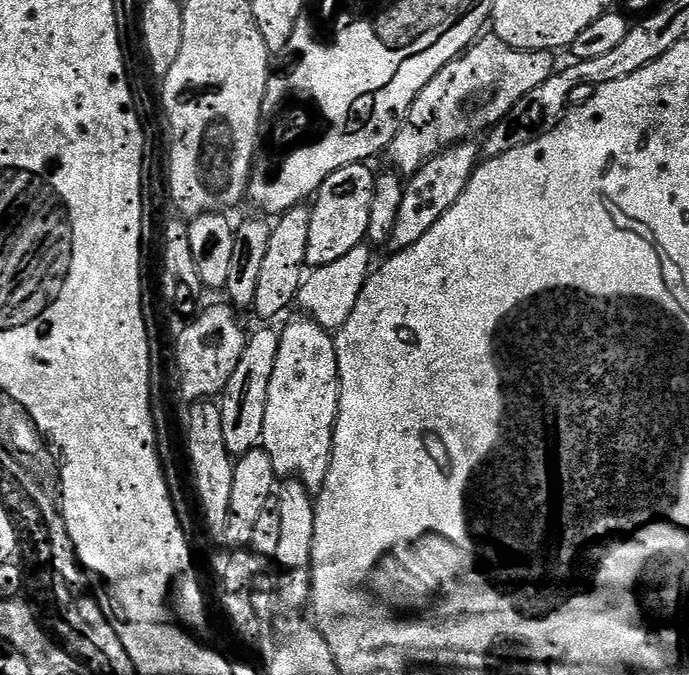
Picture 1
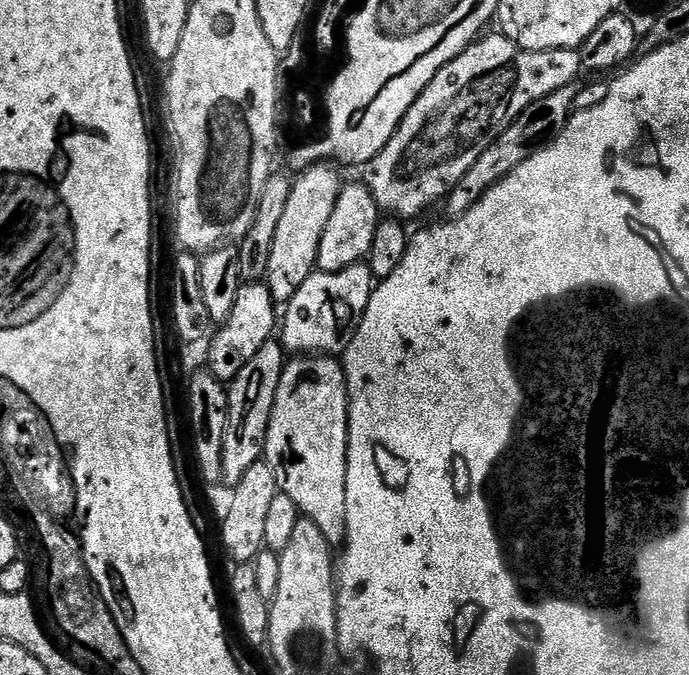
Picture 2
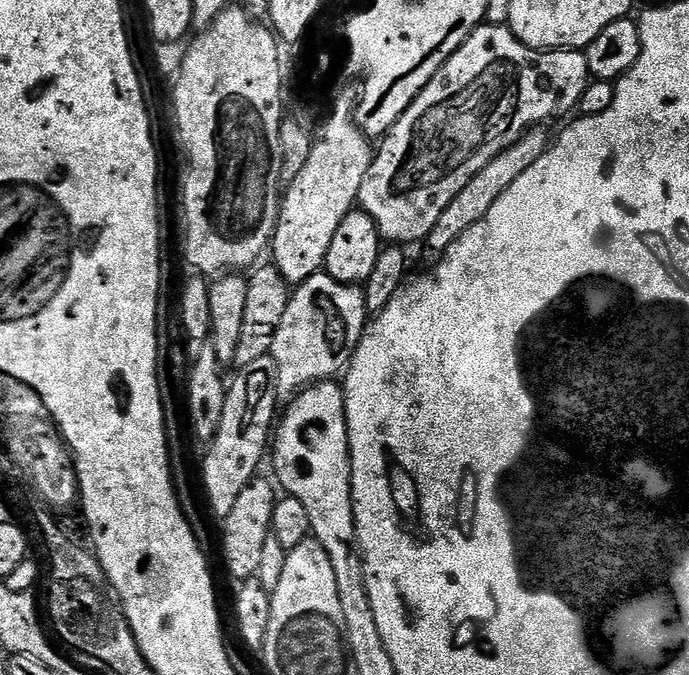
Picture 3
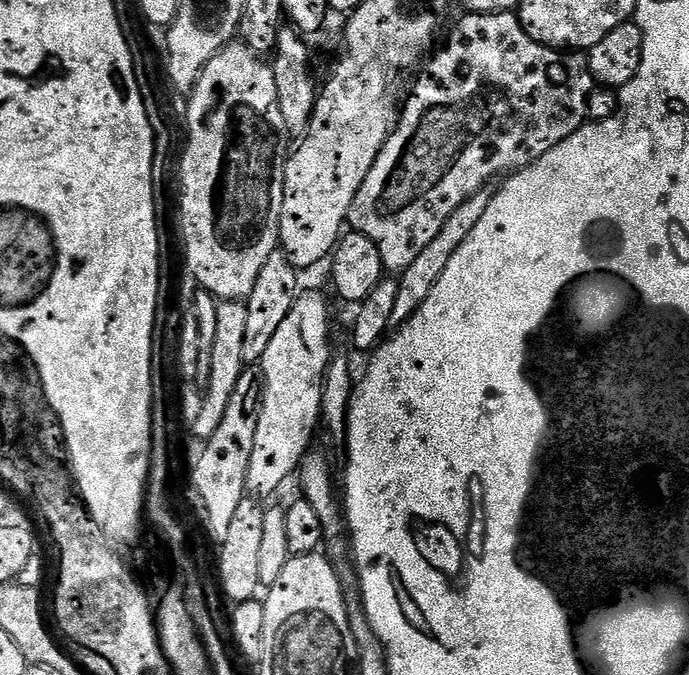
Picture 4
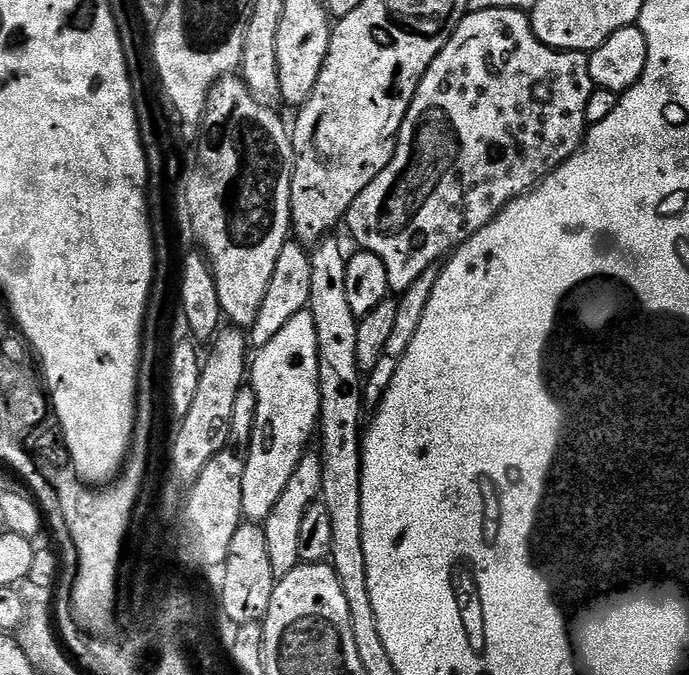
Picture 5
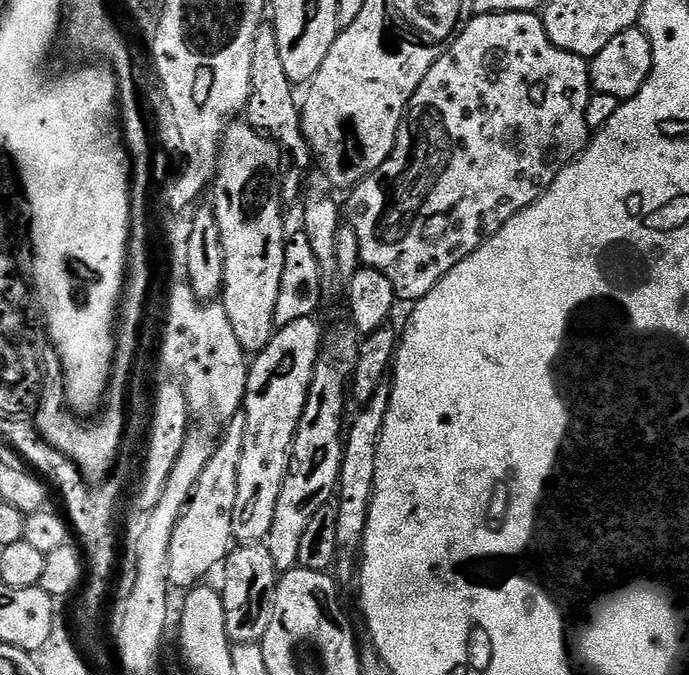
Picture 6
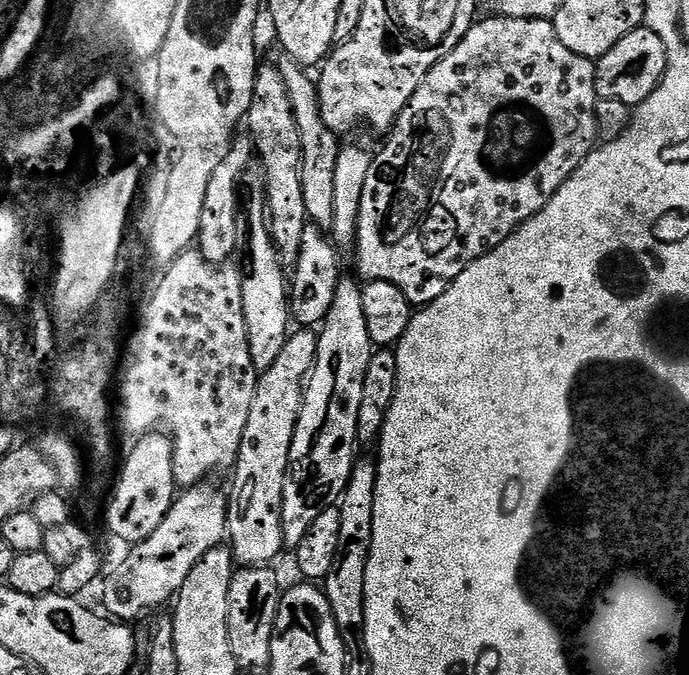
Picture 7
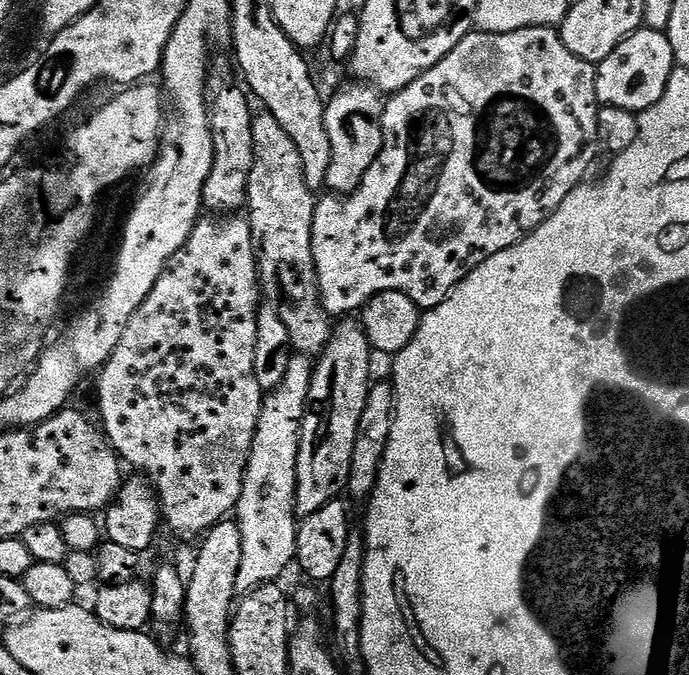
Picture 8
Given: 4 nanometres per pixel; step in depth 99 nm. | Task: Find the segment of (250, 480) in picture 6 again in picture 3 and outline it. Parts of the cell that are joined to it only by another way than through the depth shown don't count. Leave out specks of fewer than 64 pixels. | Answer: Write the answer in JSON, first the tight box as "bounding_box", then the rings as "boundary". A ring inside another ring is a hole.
{"bounding_box":[271,270,370,398],"boundary":[[[321,270],[306,282],[295,285],[288,297],[286,314],[278,322],[278,330],[272,339],[271,358],[276,363],[276,390],[281,397],[291,398],[301,388],[309,388],[322,380],[331,380],[347,369],[348,362],[355,352],[358,342],[364,336],[370,314],[364,305],[364,289],[355,284],[343,284]]]}

